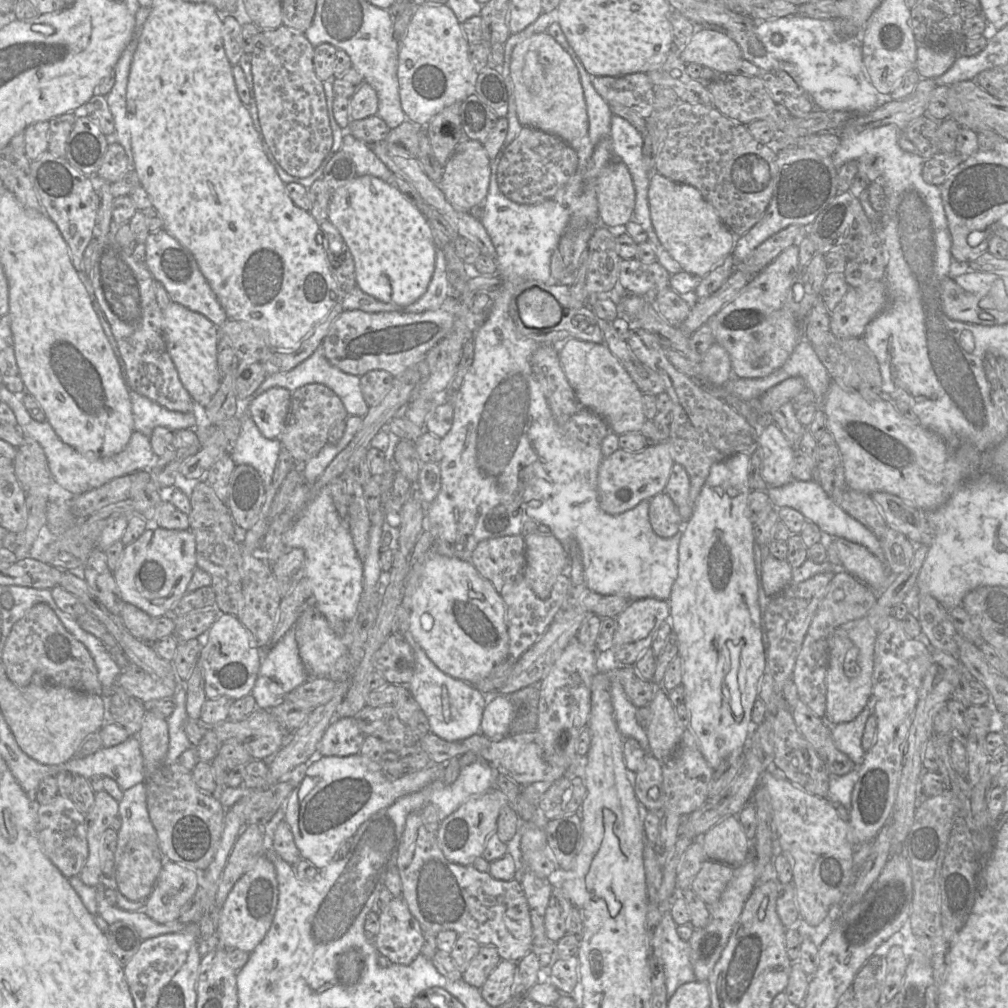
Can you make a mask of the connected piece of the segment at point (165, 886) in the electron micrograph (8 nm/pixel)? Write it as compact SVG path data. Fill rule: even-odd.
M164 860L157 882L146 899L143 911L157 923L177 920L181 909L200 886L200 872Z

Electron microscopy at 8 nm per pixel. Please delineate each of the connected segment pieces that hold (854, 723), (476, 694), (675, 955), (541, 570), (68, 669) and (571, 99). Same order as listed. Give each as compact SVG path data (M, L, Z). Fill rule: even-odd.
M872 695L865 708L851 722L834 724L824 718L830 727L836 748L846 754L858 768L864 761L866 752L862 747L862 737L867 719L874 714L875 699Z
M409 636L407 640L413 647L416 658L415 672L408 687L429 720L430 732L447 741L463 740L481 733L487 696L476 686L442 672L418 645L410 641Z
M670 911L663 912L662 960L664 965L667 997L670 998L678 987L693 982L696 977L690 961L690 945L677 932Z
M533 532L525 536L526 568L524 579L540 599L547 599L564 568L570 565L563 544L552 534Z
M37 603L17 621L5 643L1 662L8 678L18 686L28 685L34 675L79 691L101 695L102 686L95 662L83 643L62 624L52 608Z
M547 32L533 34L512 52L510 73L518 120L523 127L555 135L574 150L588 138L588 115L578 69L563 47Z

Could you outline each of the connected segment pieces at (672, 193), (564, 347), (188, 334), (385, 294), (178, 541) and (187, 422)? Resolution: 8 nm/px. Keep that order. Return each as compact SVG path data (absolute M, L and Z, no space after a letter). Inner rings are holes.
M653 172L650 177L648 204L651 222L659 241L683 271L703 278L732 254L736 235L725 226L715 208L703 198L697 188L676 183Z
M567 339L561 344L559 358L566 378L578 400L603 417L612 432L617 435L640 432L646 421L643 393L604 342Z
M173 301L162 314L163 339L178 377L192 400L205 408L218 391L222 379L217 365L218 327L204 315Z
M363 175L332 192L327 218L340 232L355 264L356 286L386 303L407 306L427 290L436 247L424 214L393 184Z
M147 528L135 542L124 547L113 576L123 602L158 618L171 615L172 607L186 593L196 566L196 541L190 529Z
M128 386L134 430L150 438L154 428L163 426L171 431L194 429L196 422L192 412L181 413L170 411L149 398L137 393Z

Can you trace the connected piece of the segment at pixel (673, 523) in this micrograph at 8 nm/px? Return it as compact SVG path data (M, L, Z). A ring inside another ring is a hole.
M665 491L651 498L649 521L654 533L662 538L670 538L679 531L682 519L673 500Z

